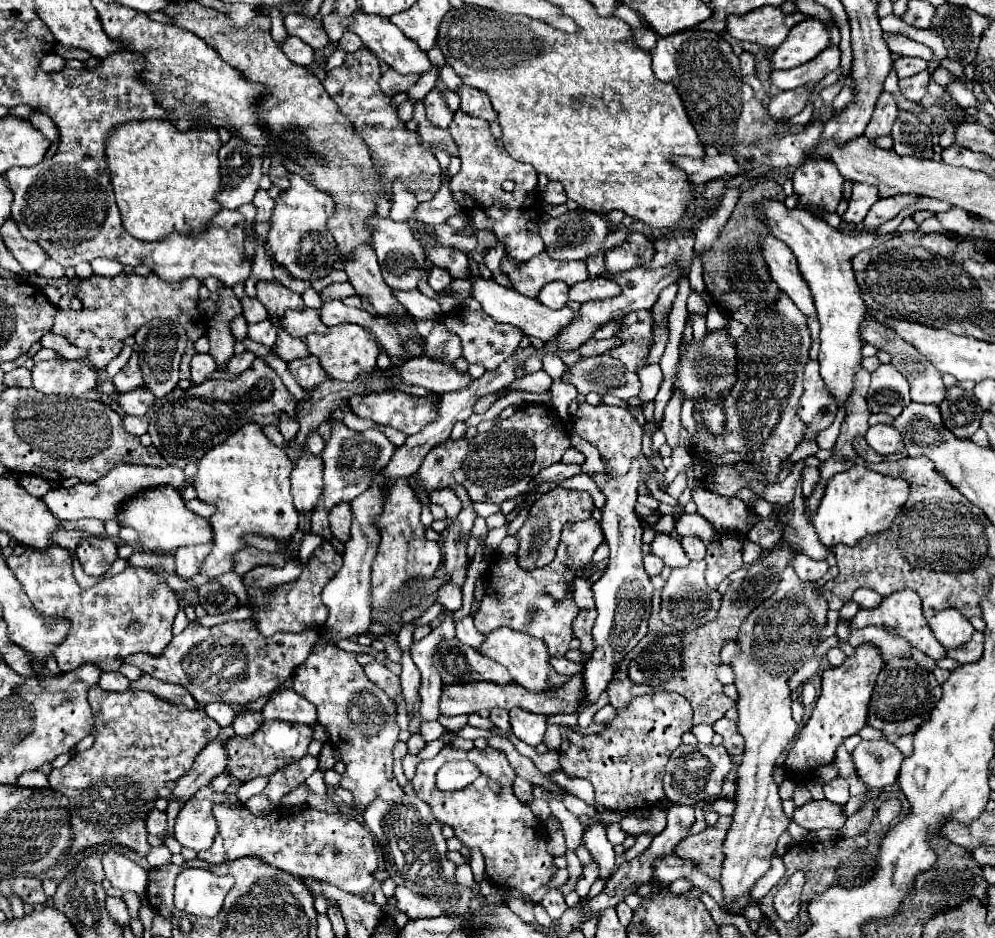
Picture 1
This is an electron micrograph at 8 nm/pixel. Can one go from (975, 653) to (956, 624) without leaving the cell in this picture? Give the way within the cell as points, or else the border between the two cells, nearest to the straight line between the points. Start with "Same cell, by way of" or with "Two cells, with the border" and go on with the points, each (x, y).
Two cells, with the border (946, 650), (950, 648), (959, 648), (961, 645), (964, 645), (967, 641), (970, 641), (972, 634), (976, 630)

